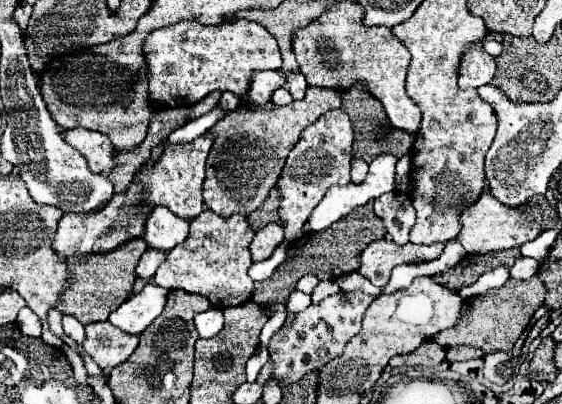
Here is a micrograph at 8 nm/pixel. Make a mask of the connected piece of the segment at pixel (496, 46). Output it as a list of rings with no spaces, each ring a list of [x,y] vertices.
[[[487,30],[485,34],[485,42],[483,43],[483,51],[485,51],[485,53],[489,53],[489,55],[493,55],[493,57],[497,57],[497,55],[501,53],[501,49],[503,49],[503,47],[501,47],[501,43],[499,43],[499,41],[495,41],[491,32]]]

